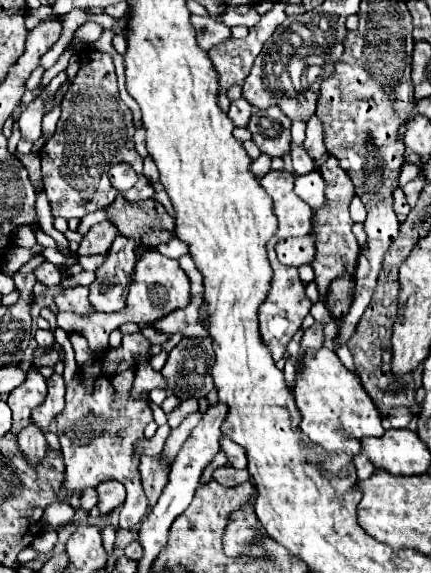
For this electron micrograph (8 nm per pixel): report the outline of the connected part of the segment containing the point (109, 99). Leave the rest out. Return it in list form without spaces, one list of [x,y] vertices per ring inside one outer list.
[[[83,49],[79,57],[81,69],[63,97],[63,115],[55,135],[43,147],[45,157],[41,157],[43,189],[49,197],[51,211],[55,217],[65,219],[81,219],[115,199],[115,191],[105,191],[105,171],[109,165],[125,161],[133,169],[139,167],[137,175],[143,175],[143,159],[131,139],[131,131],[135,131],[133,113],[129,109],[125,115],[121,113],[123,105],[117,99],[117,79],[111,57],[93,49]]]

